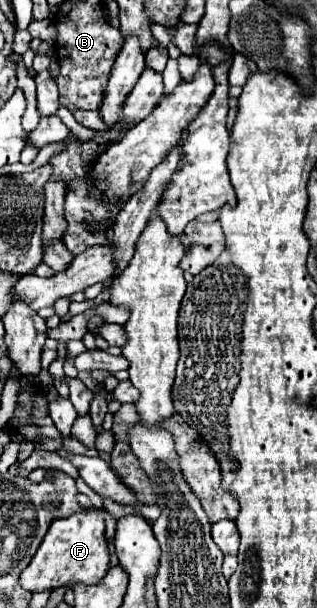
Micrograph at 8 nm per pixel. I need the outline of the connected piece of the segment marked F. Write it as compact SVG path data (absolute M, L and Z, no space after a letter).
M82 509L80 513L68 517L68 519L56 519L44 541L40 543L34 559L30 565L20 573L20 585L30 591L52 591L58 587L74 585L74 583L86 583L94 585L98 583L106 571L108 565L108 549L104 539L104 509Z

